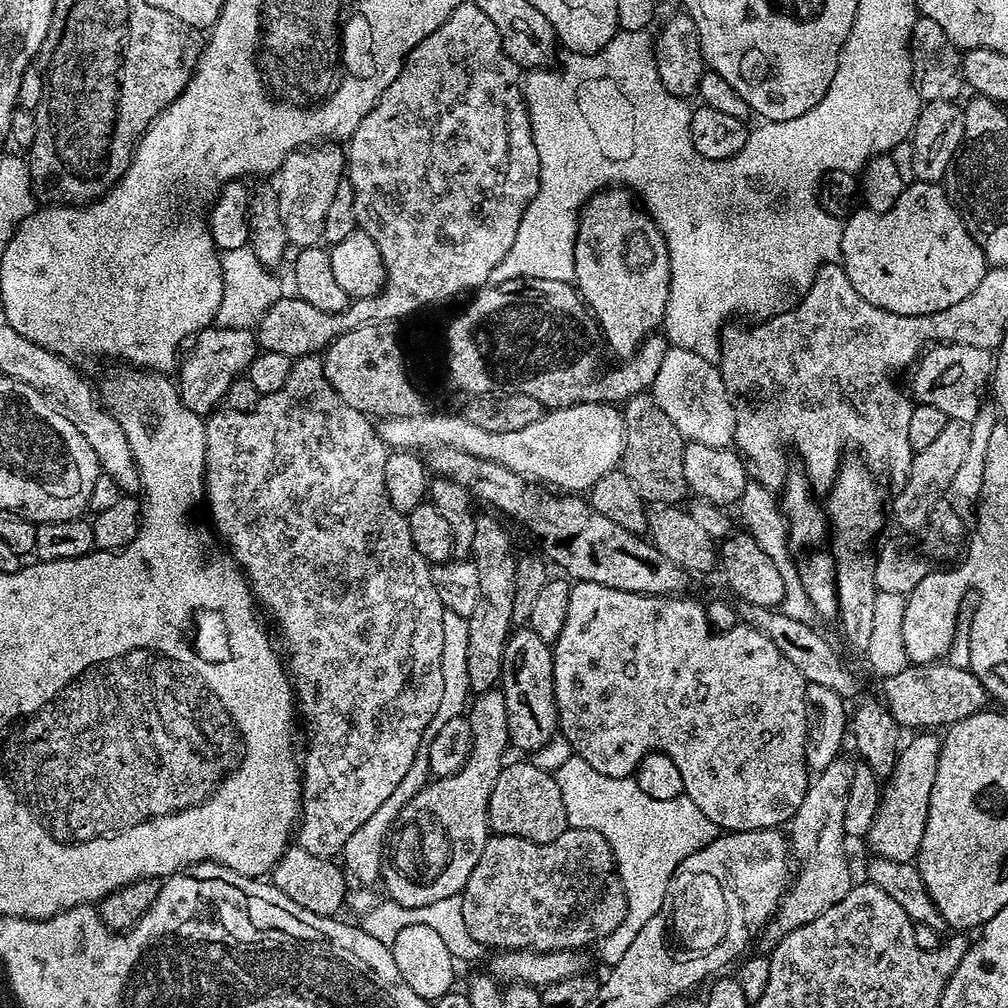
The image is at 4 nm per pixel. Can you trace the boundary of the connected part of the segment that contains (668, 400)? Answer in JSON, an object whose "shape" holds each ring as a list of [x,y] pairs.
{"shape":[[[669,347],[650,394],[687,441],[715,448],[733,445],[734,430],[737,428],[733,402],[722,382],[719,367],[703,353]]]}

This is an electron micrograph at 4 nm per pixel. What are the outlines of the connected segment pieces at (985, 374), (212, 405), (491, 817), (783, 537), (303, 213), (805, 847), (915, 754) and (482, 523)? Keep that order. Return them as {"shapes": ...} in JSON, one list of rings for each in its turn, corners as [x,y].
{"shapes":[[[[936,342],[911,365],[912,377],[907,387],[916,404],[934,406],[942,410],[942,414],[946,414],[949,420],[969,425],[986,402],[987,396],[984,395],[989,395],[993,371],[994,356],[989,349],[969,344]]],[[[209,326],[197,332],[190,347],[178,360],[178,391],[182,402],[194,410],[194,414],[202,417],[217,411],[219,404],[216,403],[219,400],[221,403],[227,397],[237,377],[247,373],[248,363],[254,359],[257,351],[256,334],[250,328]]],[[[520,758],[517,764],[505,763],[498,774],[498,782],[494,782],[494,790],[490,790],[490,806],[488,807],[488,827],[495,835],[513,835],[514,838],[528,839],[532,843],[553,843],[570,825],[566,818],[566,806],[562,806],[562,790],[558,790],[558,782],[551,771],[539,768],[536,764],[527,764],[527,759]]],[[[750,480],[743,491],[743,496],[738,505],[738,511],[741,512],[745,522],[745,531],[751,534],[758,546],[761,547],[771,562],[778,569],[778,574],[782,577],[783,582],[783,602],[780,605],[781,612],[807,623],[811,623],[815,619],[815,612],[810,598],[806,597],[806,590],[802,587],[802,580],[798,576],[797,567],[793,564],[792,555],[789,552],[788,546],[788,531],[787,524],[783,518],[783,512],[780,511],[779,503],[773,494],[773,491],[760,484],[757,480]]],[[[324,142],[307,150],[291,152],[282,162],[278,173],[280,184],[275,185],[278,194],[278,210],[282,226],[286,226],[289,245],[297,249],[319,245],[324,239],[326,210],[346,176],[346,152],[332,142]]],[[[844,759],[832,760],[830,766],[811,777],[806,798],[802,798],[802,806],[798,806],[796,815],[790,821],[790,852],[795,859],[796,856],[800,859],[800,869],[797,872],[795,869],[790,890],[785,892],[780,907],[766,929],[773,941],[798,930],[798,926],[814,922],[814,918],[826,914],[826,910],[841,907],[853,895],[852,872],[844,857],[844,815],[854,764]]],[[[928,730],[921,731],[913,735],[916,737],[909,744],[907,741],[901,747],[892,775],[883,785],[880,805],[866,837],[866,843],[876,851],[877,857],[911,864],[920,852],[922,834],[926,830],[926,818],[930,810],[934,774],[938,774],[940,757],[941,737],[931,734],[933,733]]],[[[477,515],[474,522],[474,546],[471,563],[478,570],[478,602],[474,602],[474,614],[467,616],[467,673],[473,693],[488,692],[501,683],[504,675],[504,651],[508,637],[514,631],[514,574],[518,552],[512,549],[508,532],[492,516]]]]}

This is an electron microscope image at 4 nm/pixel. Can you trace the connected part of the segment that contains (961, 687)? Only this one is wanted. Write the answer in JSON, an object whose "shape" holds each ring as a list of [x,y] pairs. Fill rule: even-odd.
{"shape":[[[937,662],[934,664],[919,664],[919,665],[907,665],[904,667],[898,674],[894,674],[892,676],[887,676],[883,679],[882,682],[882,690],[886,697],[884,697],[884,703],[887,705],[887,707],[891,710],[891,714],[893,718],[898,721],[899,724],[901,724],[901,727],[904,727],[905,729],[908,728],[916,728],[912,730],[920,730],[923,728],[935,728],[934,726],[941,726],[945,727],[949,724],[953,724],[954,721],[960,721],[962,718],[969,717],[970,714],[983,711],[986,707],[989,701],[989,695],[985,690],[985,687],[982,686],[981,680],[978,679],[978,677],[973,674],[971,669],[968,669],[967,667],[957,666],[951,662]]]}

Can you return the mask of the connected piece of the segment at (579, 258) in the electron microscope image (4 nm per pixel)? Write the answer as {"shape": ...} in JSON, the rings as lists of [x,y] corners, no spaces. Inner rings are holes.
{"shape":[[[613,186],[588,199],[580,213],[580,225],[576,231],[574,283],[598,325],[599,335],[600,332],[604,335],[603,343],[606,348],[608,343],[616,358],[635,354],[641,342],[663,325],[666,302],[670,298],[670,254],[662,230],[637,203],[631,191]]]}

